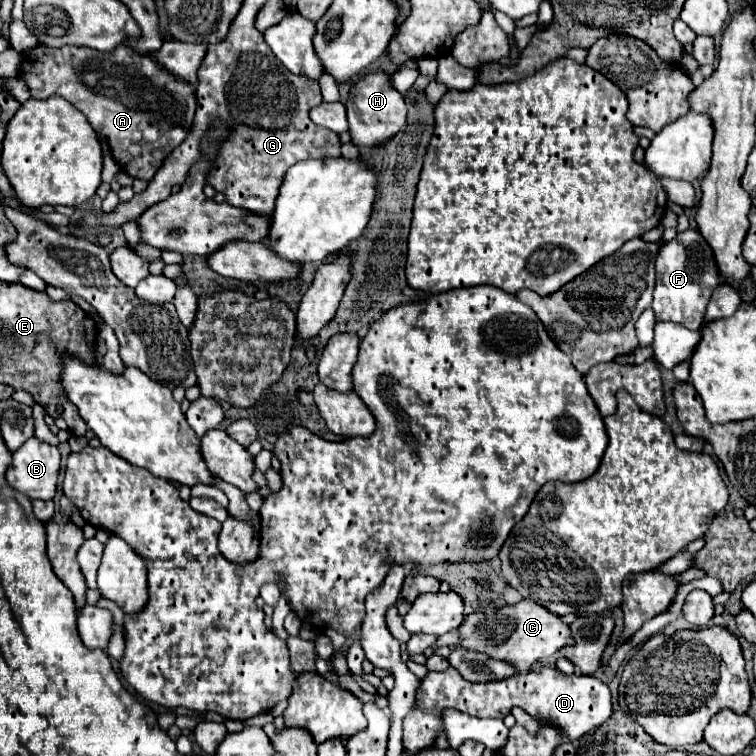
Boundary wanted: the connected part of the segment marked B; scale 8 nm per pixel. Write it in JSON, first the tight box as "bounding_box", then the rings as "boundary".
{"bounding_box":[6,438,60,500],"boundary":[[[30,438],[20,450],[14,452],[14,460],[6,472],[8,484],[26,494],[28,498],[52,500],[56,494],[60,472],[60,452],[56,446]]]}

